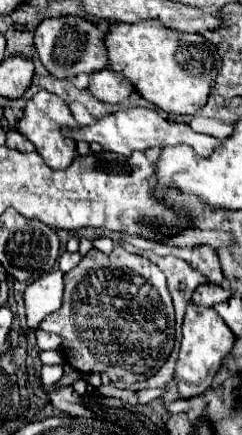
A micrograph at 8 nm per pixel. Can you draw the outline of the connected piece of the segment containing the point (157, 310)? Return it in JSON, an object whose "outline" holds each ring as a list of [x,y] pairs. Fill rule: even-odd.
{"outline":[[[120,245],[110,255],[92,249],[84,255],[78,267],[64,275],[62,307],[44,317],[40,329],[54,331],[62,337],[62,353],[74,369],[82,373],[108,373],[112,383],[130,385],[136,381],[144,381],[164,365],[174,347],[174,307],[164,273],[150,259],[128,253]],[[66,345],[76,349],[68,351]]]}

